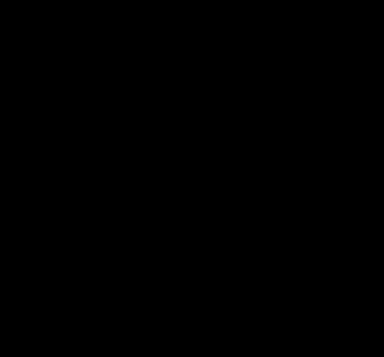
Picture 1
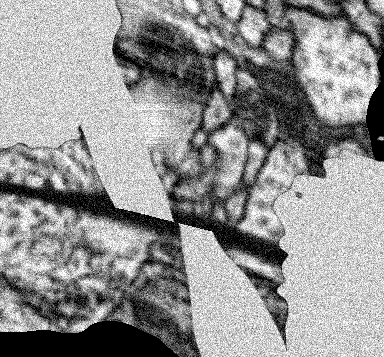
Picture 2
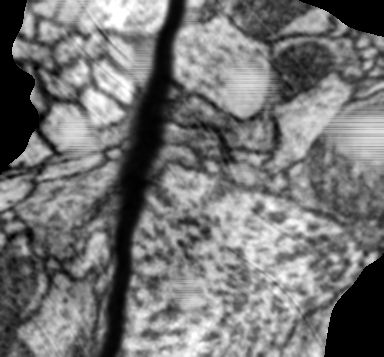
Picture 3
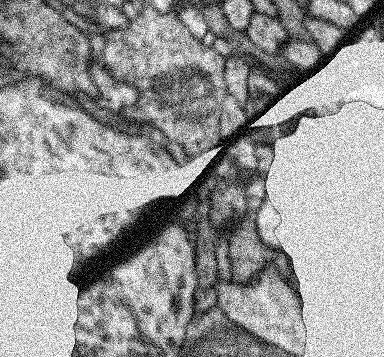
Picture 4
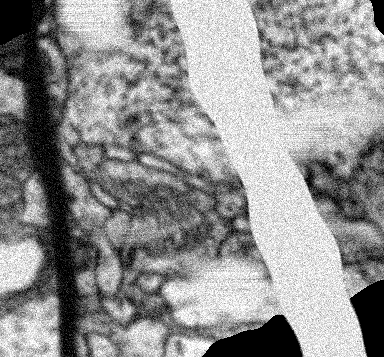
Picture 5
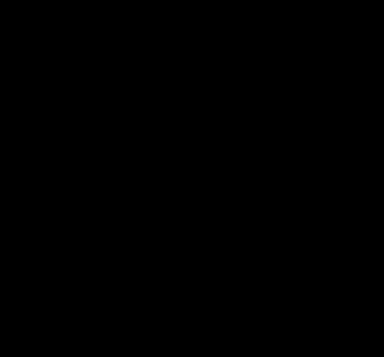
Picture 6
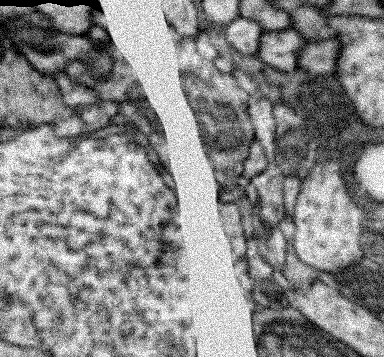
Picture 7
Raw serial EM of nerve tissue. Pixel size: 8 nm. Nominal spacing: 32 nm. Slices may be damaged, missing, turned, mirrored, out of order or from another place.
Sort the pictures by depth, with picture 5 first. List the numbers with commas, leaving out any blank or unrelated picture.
5, 7, 2, 4, 3

